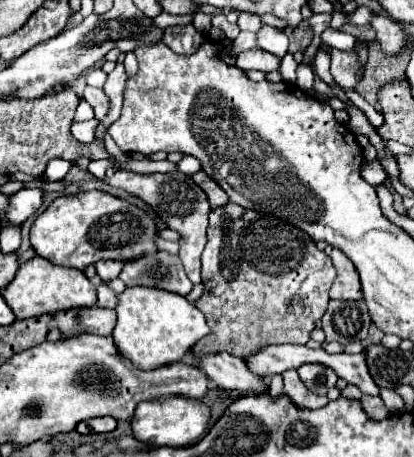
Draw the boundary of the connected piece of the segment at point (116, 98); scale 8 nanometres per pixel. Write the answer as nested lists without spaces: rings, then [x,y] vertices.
[[[117,63],[116,69],[108,75],[108,81],[106,81],[106,85],[104,85],[104,91],[106,91],[106,95],[110,97],[110,103],[112,103],[112,111],[108,111],[108,115],[100,121],[100,125],[98,125],[98,129],[96,129],[96,137],[98,137],[98,139],[102,139],[102,135],[105,134],[107,128],[120,116],[126,81],[128,81],[128,75],[126,75],[126,71],[124,71],[124,65]]]

